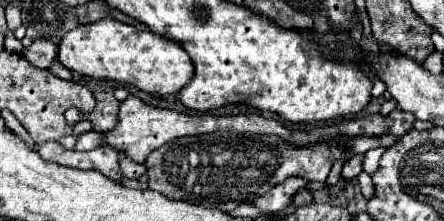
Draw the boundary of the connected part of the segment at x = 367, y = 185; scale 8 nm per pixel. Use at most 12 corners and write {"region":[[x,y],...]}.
{"region":[[359,174],[361,192],[367,200],[373,198],[375,188],[371,176]]}

